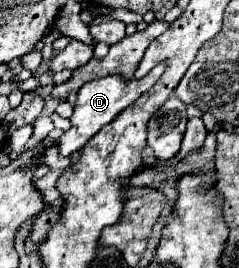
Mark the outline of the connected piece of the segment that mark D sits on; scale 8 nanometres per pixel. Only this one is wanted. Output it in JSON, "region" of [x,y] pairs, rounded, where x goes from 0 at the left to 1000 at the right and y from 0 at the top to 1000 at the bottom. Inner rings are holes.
{"region":[[[657,243],[615,287],[598,287],[582,302],[523,302],[515,287],[473,280],[473,287],[431,287],[431,295],[397,295],[397,302],[356,310],[322,347],[314,407],[305,407],[305,429],[289,437],[297,481],[272,489],[238,526],[247,578],[289,586],[297,571],[331,563],[389,504],[406,504],[448,459],[464,459],[515,407],[556,392],[615,332],[632,332],[632,317],[649,317],[649,302],[682,280],[682,265],[690,265],[690,243]]]}

